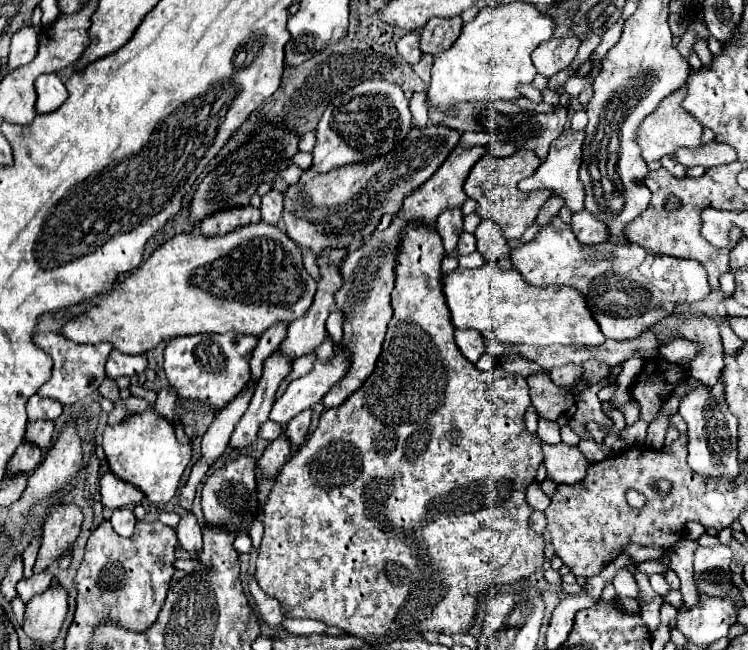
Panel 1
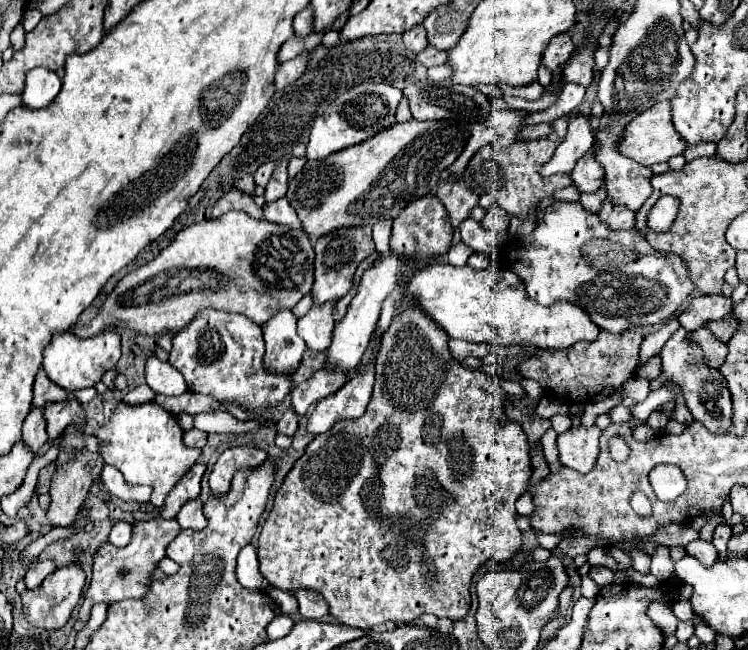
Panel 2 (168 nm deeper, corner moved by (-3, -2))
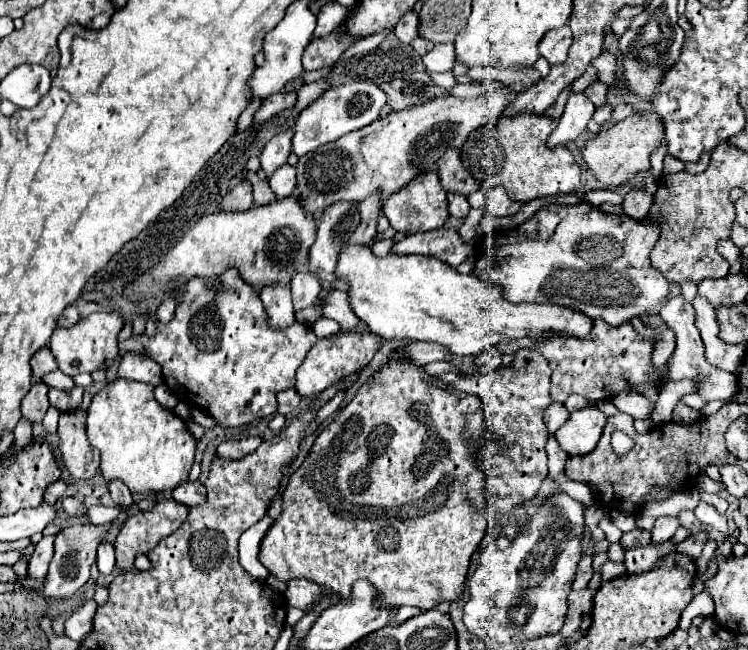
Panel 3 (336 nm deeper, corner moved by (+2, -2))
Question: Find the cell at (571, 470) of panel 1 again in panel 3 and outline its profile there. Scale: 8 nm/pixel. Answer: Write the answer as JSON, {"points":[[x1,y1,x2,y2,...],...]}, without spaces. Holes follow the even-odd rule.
{"points":[[595,406,577,410,569,416,569,420,555,432,555,438,567,456,589,454,599,442,607,418]]}

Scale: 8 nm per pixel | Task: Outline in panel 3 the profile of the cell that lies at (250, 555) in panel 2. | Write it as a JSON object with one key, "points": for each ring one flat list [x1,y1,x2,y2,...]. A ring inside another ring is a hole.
{"points":[[265,516,265,518,261,518,261,522,251,526,249,530,245,530,239,538,239,564,257,582,265,582,269,576,265,566,261,566,261,562,257,560,257,554,259,554,259,542,265,536,265,530,269,530,271,522,273,522,273,518]]}

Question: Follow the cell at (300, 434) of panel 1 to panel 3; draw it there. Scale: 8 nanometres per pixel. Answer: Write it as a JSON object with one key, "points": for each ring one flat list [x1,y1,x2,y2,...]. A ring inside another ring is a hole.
{"points":[[349,332,349,334,319,340,309,350,305,362,297,370,297,376,295,376,297,378,297,382,295,382,297,394,315,398,323,390,327,390,329,386,333,386,339,380,347,378,349,374,355,374,361,368,365,368,371,362,371,358,377,352,377,348,379,348,379,338,375,334,371,334,371,332]]}

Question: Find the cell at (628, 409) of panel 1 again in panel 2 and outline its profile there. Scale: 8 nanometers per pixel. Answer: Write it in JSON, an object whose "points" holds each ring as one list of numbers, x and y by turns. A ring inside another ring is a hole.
{"points":[[682,326,670,336,670,340,660,350,662,358,662,374,656,380,650,381,650,390,657,390,665,382,674,382,682,388,682,394,686,398,686,406,694,414,696,420,700,420,710,432,732,432,732,398,730,390,726,390,726,380,722,378,720,370,710,368,706,364,706,358,696,342,690,338,690,330,684,330]]}

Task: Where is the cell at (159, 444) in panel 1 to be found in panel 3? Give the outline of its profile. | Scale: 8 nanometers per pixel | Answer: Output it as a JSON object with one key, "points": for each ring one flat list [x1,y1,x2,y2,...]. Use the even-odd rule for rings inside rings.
{"points":[[119,378,113,384,107,384,101,392,97,392,87,408,87,436,93,448,101,452,101,474,107,482,121,480,133,494,159,496,175,490,189,476,193,456,195,456,195,440,189,434,185,422,175,416,171,410,161,408,153,398,153,386,145,382]]}

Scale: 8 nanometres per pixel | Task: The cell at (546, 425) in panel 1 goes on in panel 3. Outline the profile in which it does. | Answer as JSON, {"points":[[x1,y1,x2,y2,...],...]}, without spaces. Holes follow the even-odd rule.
{"points":[[553,402,553,404,545,410,545,424,547,424,547,428,549,428,551,434,557,432,557,430,567,422,567,418,569,418,569,412,565,410,563,404]]}

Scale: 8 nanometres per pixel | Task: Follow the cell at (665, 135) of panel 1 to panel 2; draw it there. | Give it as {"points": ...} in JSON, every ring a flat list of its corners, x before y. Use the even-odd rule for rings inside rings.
{"points":[[658,102,652,108,648,108,646,112,642,112,638,118,634,118,634,122,630,122,626,126,626,134,622,134,622,140,618,144,620,154,624,154,644,166,652,166,656,162,666,162,668,158,682,154,684,148,686,148,686,142,674,130,672,112,670,112,668,102]]}

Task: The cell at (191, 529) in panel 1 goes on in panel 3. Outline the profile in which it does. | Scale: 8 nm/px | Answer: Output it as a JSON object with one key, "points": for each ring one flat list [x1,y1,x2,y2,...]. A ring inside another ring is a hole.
{"points":[[197,480,197,482,183,482,181,486,177,486,177,490,171,492,173,500,177,504,183,504,187,508,195,508,195,506,203,506,207,496,205,496,205,486]]}

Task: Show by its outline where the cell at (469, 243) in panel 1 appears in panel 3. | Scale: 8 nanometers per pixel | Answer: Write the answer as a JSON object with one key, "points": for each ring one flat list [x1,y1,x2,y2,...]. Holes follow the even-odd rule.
{"points":[[449,194,447,198,449,198,449,212,451,212,451,216,455,216,455,218,467,218,467,214,469,214,467,198,459,196,459,194]]}

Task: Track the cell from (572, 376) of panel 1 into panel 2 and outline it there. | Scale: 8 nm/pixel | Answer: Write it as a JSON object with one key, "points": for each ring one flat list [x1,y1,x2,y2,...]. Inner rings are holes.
{"points":[[602,330,594,342,582,340,566,350,536,350,518,366,518,372,524,378,534,378,544,390,554,392,570,404,590,402,604,388,616,390,634,376,642,340,644,336,632,330,626,334,606,334,606,330]]}

